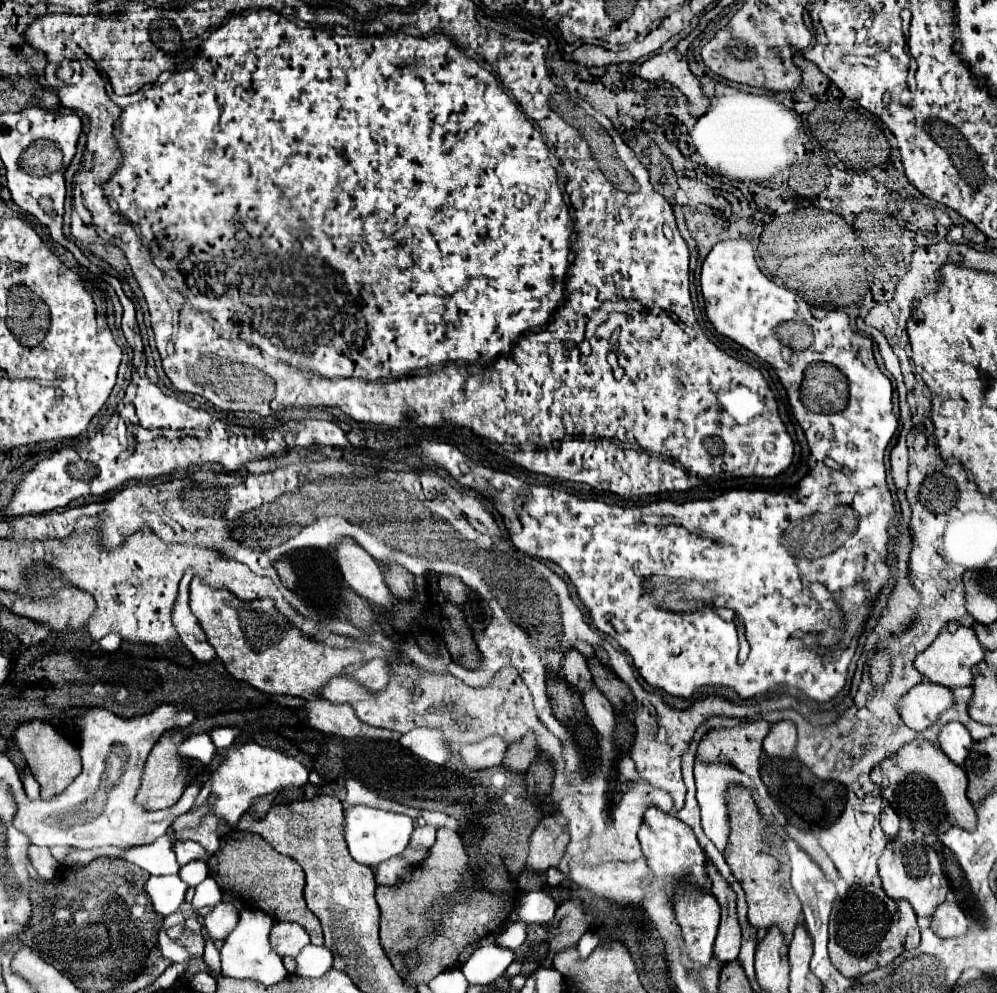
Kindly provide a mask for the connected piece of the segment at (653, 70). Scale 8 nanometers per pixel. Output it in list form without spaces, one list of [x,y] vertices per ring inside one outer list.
[[[677,49],[649,57],[641,65],[641,77],[647,81],[669,81],[677,89],[681,89],[689,99],[693,117],[701,117],[707,113],[709,99],[703,95],[699,79],[691,73],[687,59]]]

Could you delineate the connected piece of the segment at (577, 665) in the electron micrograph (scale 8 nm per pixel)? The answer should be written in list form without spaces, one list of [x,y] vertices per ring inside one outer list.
[[[567,649],[563,653],[563,665],[561,671],[565,675],[565,679],[579,691],[585,689],[585,685],[591,685],[591,673],[587,667],[587,659],[577,651],[577,649]]]

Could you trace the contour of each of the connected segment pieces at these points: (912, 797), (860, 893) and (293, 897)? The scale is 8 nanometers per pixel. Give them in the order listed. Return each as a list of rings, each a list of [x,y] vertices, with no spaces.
[[[915,737],[897,753],[875,765],[871,781],[881,787],[881,795],[893,805],[893,809],[913,821],[913,825],[937,825],[931,829],[941,833],[951,825],[973,829],[977,823],[975,807],[965,795],[967,775],[963,767],[955,765],[937,745],[923,737]]]
[[[855,885],[845,897],[837,897],[829,919],[829,957],[845,977],[857,977],[889,965],[905,949],[919,945],[917,915],[909,901],[893,901],[883,887]]]
[[[227,833],[221,839],[221,849],[209,861],[209,875],[219,883],[223,891],[241,895],[241,901],[247,909],[259,909],[273,921],[295,921],[311,935],[313,945],[323,945],[321,923],[307,909],[303,899],[303,869],[291,857],[283,857],[281,853],[277,853],[261,837],[251,833]]]

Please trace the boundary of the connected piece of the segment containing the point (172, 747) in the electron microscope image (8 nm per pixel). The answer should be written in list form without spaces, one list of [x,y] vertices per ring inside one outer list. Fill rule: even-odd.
[[[169,729],[161,735],[161,739],[157,741],[157,745],[153,747],[153,751],[147,759],[145,773],[143,773],[143,783],[141,783],[141,789],[137,793],[137,803],[141,803],[143,807],[147,807],[151,811],[157,811],[157,809],[173,807],[179,801],[179,797],[183,795],[183,789],[187,785],[185,763],[189,759],[181,757],[177,751],[179,751],[179,745],[185,739],[187,739],[187,735],[183,735],[183,731],[179,731],[179,729]]]

